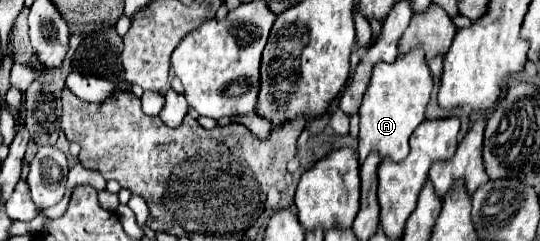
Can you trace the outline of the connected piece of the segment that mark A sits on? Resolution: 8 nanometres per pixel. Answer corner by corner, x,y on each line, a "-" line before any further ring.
411,50
409,54
399,54
397,62
385,64
379,62
373,68
373,76
369,88
363,96
363,104
359,108
361,130
359,130
359,164
375,152
381,160
391,158
393,162
401,162
409,154
409,138
417,130
417,126
425,120
425,108
431,98
433,78
429,66
423,60
421,50

